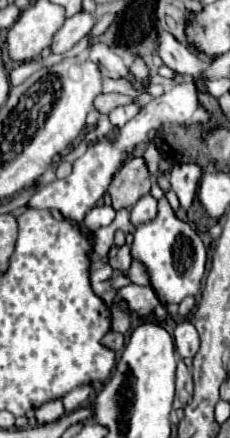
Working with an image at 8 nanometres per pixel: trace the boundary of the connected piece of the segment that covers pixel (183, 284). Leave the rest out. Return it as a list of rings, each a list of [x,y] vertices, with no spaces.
[[[167,199],[159,201],[159,213],[153,221],[143,223],[137,227],[133,235],[131,255],[137,257],[149,273],[151,287],[155,289],[159,301],[167,303],[181,303],[187,295],[197,295],[201,289],[201,279],[205,275],[207,265],[207,251],[199,235],[191,225],[177,219]]]

